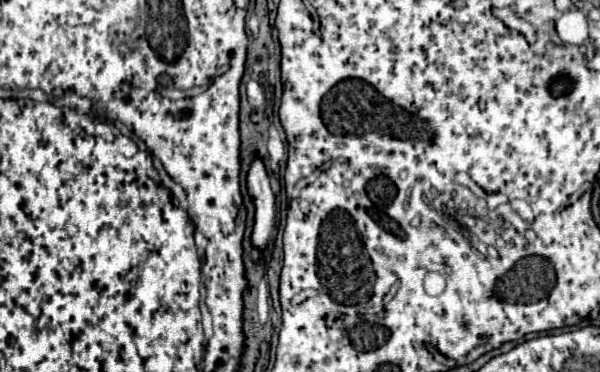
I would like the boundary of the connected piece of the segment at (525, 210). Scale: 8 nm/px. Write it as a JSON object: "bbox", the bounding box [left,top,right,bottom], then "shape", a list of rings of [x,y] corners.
{"bbox":[510,199,533,222],"shape":[[[514,199],[510,201],[511,206],[513,209],[526,221],[532,222],[533,221],[533,212],[530,206],[522,200]]]}

